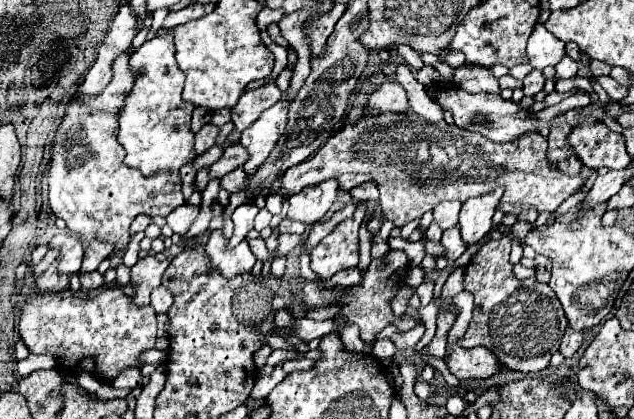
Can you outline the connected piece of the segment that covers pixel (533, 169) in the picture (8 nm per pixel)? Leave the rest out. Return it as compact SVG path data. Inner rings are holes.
M383 113L379 117L369 117L369 119L359 119L357 123L351 123L343 127L337 135L333 135L311 159L287 169L287 173L281 179L281 189L277 193L269 193L265 197L267 209L271 211L281 211L283 203L299 193L303 187L309 185L319 185L327 179L337 179L341 175L351 177L355 185L363 181L377 181L379 185L379 205L383 219L395 223L397 227L407 225L409 221L421 219L423 213L433 211L437 203L443 199L457 199L465 203L467 199L481 195L481 193L491 193L495 187L503 187L505 193L501 197L497 210L503 213L513 213L521 215L527 209L537 209L537 211L555 211L569 195L573 195L577 189L583 187L583 177L561 177L557 169L547 165L547 139L541 133L525 133L523 137L517 137L515 141L509 143L493 143L487 137L481 135L463 135L455 137L453 141L441 141L439 143L439 125L449 125L445 121L439 123L429 123L417 113L407 113L407 115L397 115L397 113Z

